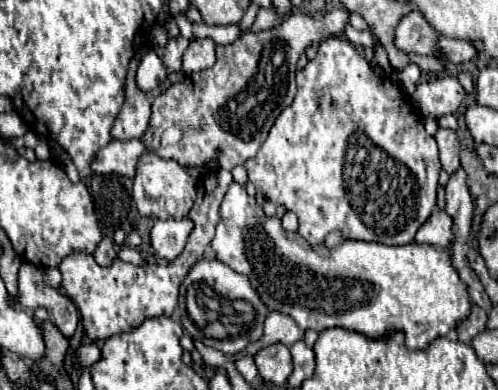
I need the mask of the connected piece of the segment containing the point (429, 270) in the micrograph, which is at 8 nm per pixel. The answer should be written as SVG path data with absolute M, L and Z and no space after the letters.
M238 183L230 185L220 205L220 223L216 225L212 251L218 261L250 279L268 311L278 311L292 317L304 331L312 329L320 333L330 327L342 327L362 333L368 339L384 339L392 333L404 331L408 349L424 349L436 337L456 329L456 325L470 315L468 289L448 261L448 249L416 243L390 247L356 239L344 239L332 249L326 249L324 243L310 247L302 235L284 231L278 217L266 217L262 207L256 205L256 201L250 199L246 189L242 189Z

